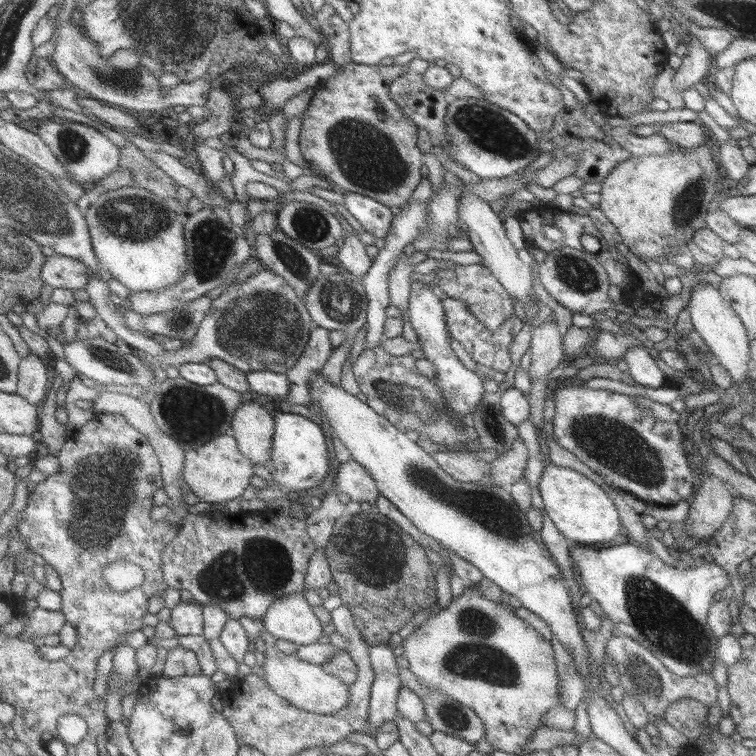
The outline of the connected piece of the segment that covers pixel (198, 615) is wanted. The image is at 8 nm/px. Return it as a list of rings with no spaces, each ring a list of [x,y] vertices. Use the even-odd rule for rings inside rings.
[[[183,600],[172,610],[172,626],[184,636],[200,636],[205,633],[205,606],[198,601]]]

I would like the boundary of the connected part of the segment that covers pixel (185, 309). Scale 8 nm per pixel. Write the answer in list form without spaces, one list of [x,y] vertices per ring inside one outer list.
[[[204,295],[198,300],[162,314],[146,316],[134,309],[126,309],[123,315],[132,330],[182,339],[188,343],[197,337],[199,330],[202,328],[202,323],[213,309],[213,304],[214,300]]]

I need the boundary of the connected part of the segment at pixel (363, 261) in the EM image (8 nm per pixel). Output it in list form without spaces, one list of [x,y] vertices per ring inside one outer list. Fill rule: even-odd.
[[[346,233],[342,241],[343,248],[338,256],[340,267],[346,269],[355,280],[363,281],[375,263],[374,258],[370,256],[369,246],[350,233]]]

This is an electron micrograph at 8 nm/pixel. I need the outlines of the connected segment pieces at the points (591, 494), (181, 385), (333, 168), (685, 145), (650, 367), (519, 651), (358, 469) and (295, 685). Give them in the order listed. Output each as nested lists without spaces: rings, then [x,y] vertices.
[[[555,465],[545,466],[540,478],[540,496],[543,513],[571,542],[578,544],[602,544],[614,540],[622,530],[619,511],[614,502],[598,484],[585,475]]]
[[[180,376],[177,379],[168,378],[159,386],[151,407],[162,431],[187,450],[198,450],[211,438],[234,436],[232,426],[235,414],[247,397],[220,381],[210,386],[200,386]]]
[[[350,63],[349,65],[340,67],[336,76],[332,78],[326,79],[324,82],[318,84],[318,92],[316,92],[316,96],[314,96],[314,100],[312,100],[312,104],[309,110],[304,114],[303,118],[303,131],[301,136],[301,147],[303,150],[303,156],[307,160],[307,163],[314,164],[316,168],[324,175],[325,178],[328,178],[334,181],[338,186],[341,186],[343,192],[353,192],[358,194],[364,194],[369,196],[370,198],[378,199],[380,202],[385,203],[386,206],[393,208],[397,213],[403,211],[406,206],[409,204],[410,200],[412,200],[412,194],[414,194],[414,190],[420,186],[420,182],[422,182],[422,178],[424,178],[424,174],[422,174],[422,156],[424,156],[424,151],[421,150],[421,146],[419,145],[420,134],[418,123],[410,118],[404,110],[396,103],[396,101],[392,100],[392,98],[388,98],[390,96],[390,84],[396,80],[396,78],[400,78],[401,76],[406,76],[412,70],[407,65],[363,65]]]
[[[692,121],[672,122],[657,133],[665,136],[677,148],[685,150],[692,150],[707,141],[712,141],[707,129]]]
[[[632,346],[622,358],[628,364],[626,372],[637,384],[648,388],[666,386],[664,371],[656,365],[656,361],[648,353],[648,348]]]
[[[473,584],[466,586],[462,596],[452,599],[447,608],[416,628],[402,643],[405,648],[403,656],[425,685],[441,690],[474,709],[474,714],[484,724],[485,739],[496,750],[518,755],[541,726],[544,714],[561,705],[553,646],[533,626],[528,626],[517,612],[506,612],[496,602],[480,596],[478,590]]]
[[[352,458],[338,467],[338,484],[340,492],[345,493],[357,503],[378,503],[381,491],[376,480],[366,467]]]
[[[268,630],[262,633],[262,639],[267,648],[262,655],[263,660],[259,663],[265,670],[266,677],[264,680],[271,686],[272,690],[284,698],[290,699],[290,702],[296,706],[324,716],[338,714],[341,710],[349,708],[351,687],[341,678],[330,674],[324,666],[318,663],[306,662],[297,654],[288,655],[280,649],[274,648],[277,639]]]

